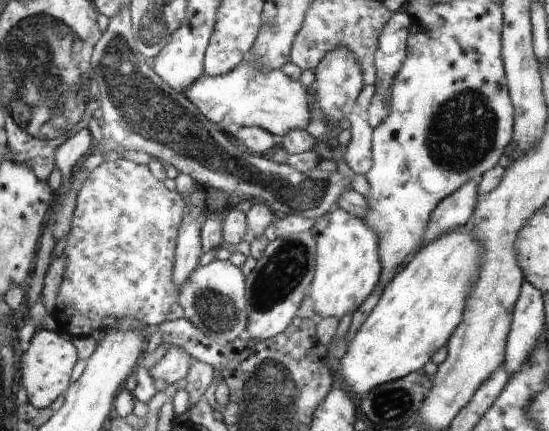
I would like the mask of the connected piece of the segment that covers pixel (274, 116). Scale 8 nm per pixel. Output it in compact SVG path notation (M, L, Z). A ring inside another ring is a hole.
M251 53L246 59L224 76L208 76L206 73L196 80L186 92L182 92L203 111L204 117L213 124L223 125L226 131L242 126L256 126L269 131L272 135L281 139L293 130L306 130L311 119L311 89L307 89L295 77L286 75L282 70L268 72L258 70L253 63Z

